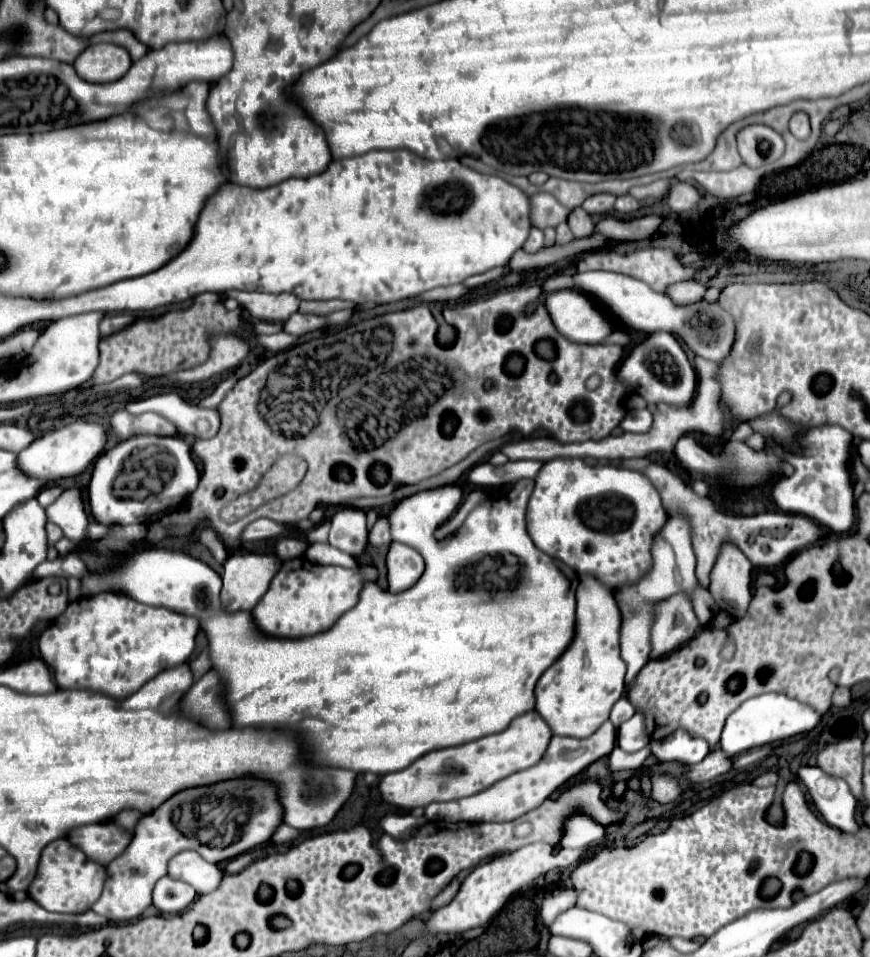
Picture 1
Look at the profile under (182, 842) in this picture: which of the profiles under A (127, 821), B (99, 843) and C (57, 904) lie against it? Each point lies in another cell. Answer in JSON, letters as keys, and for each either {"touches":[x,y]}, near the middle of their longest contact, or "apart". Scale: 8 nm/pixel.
{"A":{"touches":[136,823]},"B":{"touches":[123,852]},"C":{"touches":[103,887]}}

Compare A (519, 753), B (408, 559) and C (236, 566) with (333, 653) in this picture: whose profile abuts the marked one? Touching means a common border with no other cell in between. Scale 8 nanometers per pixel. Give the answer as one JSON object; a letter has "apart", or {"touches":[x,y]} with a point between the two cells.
{"A":{"touches":[459,744]},"B":{"touches":[423,570]},"C":{"touches":[220,600]}}

